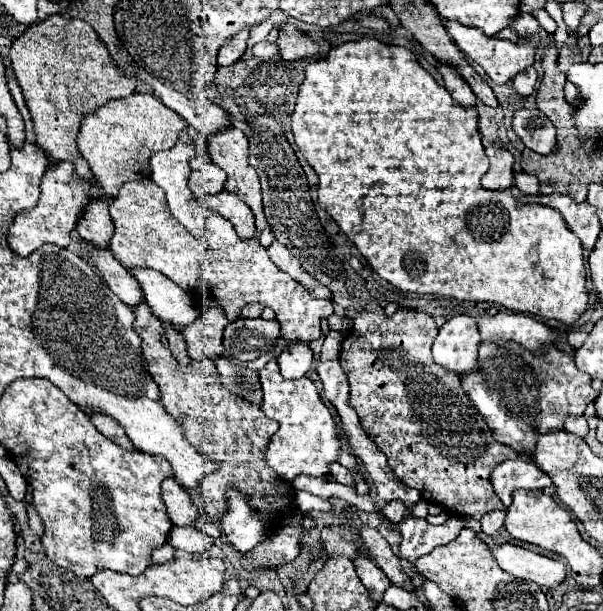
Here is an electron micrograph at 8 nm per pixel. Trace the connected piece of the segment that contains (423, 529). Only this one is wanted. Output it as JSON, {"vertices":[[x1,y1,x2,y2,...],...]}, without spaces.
{"vertices":[[408,516,406,520,402,520,398,524,400,532,402,532,402,544,400,544,400,556,402,560,410,562,414,566,414,562,428,554,430,550,434,550,436,546,448,544,452,542,464,528,460,518,450,518,440,526,430,526,426,520]]}

